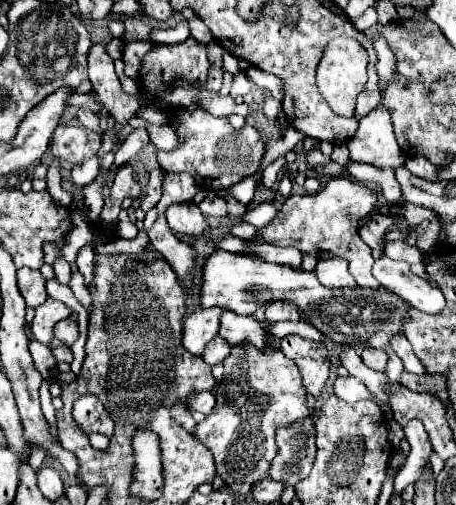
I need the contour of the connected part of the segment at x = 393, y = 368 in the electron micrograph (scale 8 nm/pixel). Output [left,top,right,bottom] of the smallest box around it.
[383,345,403,383]

